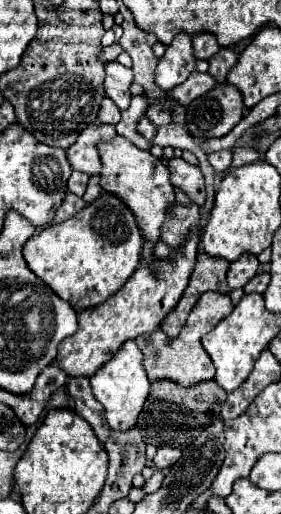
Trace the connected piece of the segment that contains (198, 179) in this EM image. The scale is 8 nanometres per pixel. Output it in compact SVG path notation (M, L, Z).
M176 157L170 161L168 169L170 169L170 183L182 189L196 205L202 207L206 201L206 189L204 189L204 177L200 167L194 167L184 159Z

